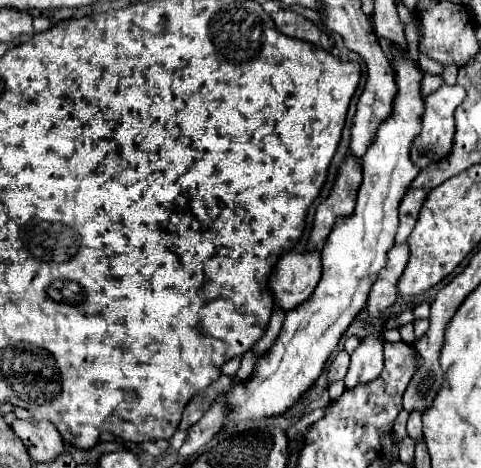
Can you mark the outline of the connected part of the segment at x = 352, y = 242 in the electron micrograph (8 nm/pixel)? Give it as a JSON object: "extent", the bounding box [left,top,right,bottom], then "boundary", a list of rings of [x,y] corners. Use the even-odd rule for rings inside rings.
{"extent":[225,47,423,427],"boundary":[[[391,47],[393,69],[397,81],[397,95],[391,115],[379,125],[373,143],[361,159],[363,183],[357,191],[355,211],[349,217],[339,217],[321,251],[323,275],[313,295],[299,307],[287,313],[281,335],[273,347],[257,361],[251,379],[235,387],[229,393],[229,419],[225,427],[235,427],[247,419],[259,419],[265,415],[281,415],[293,407],[305,389],[317,381],[325,361],[335,351],[339,339],[355,319],[355,315],[367,303],[367,293],[377,273],[387,265],[387,251],[395,243],[395,231],[399,225],[399,203],[413,179],[421,169],[411,161],[411,145],[417,133],[421,133],[423,97],[421,79],[423,71],[417,61],[407,57],[407,49]]]}

